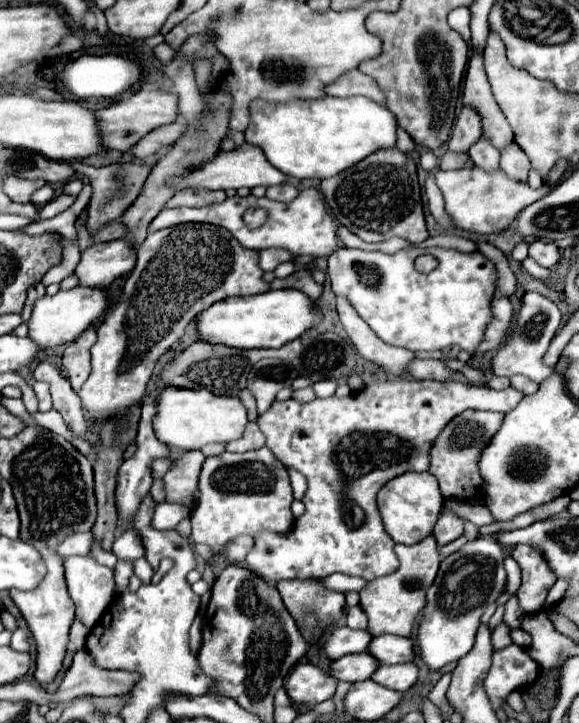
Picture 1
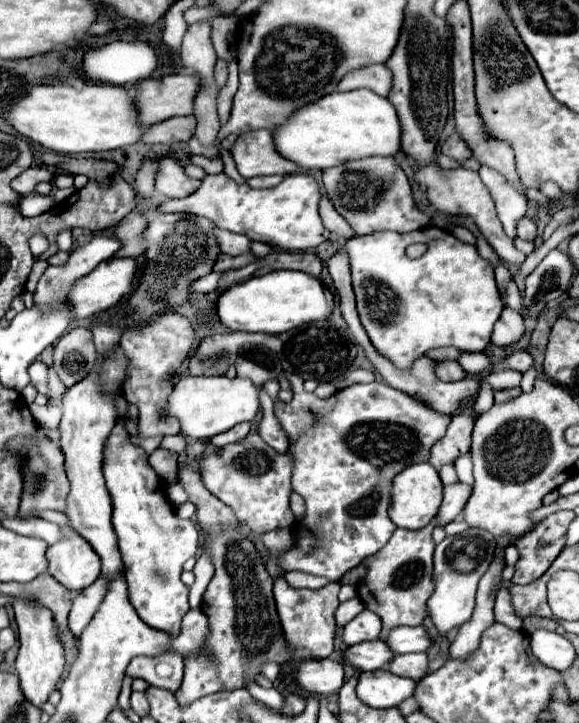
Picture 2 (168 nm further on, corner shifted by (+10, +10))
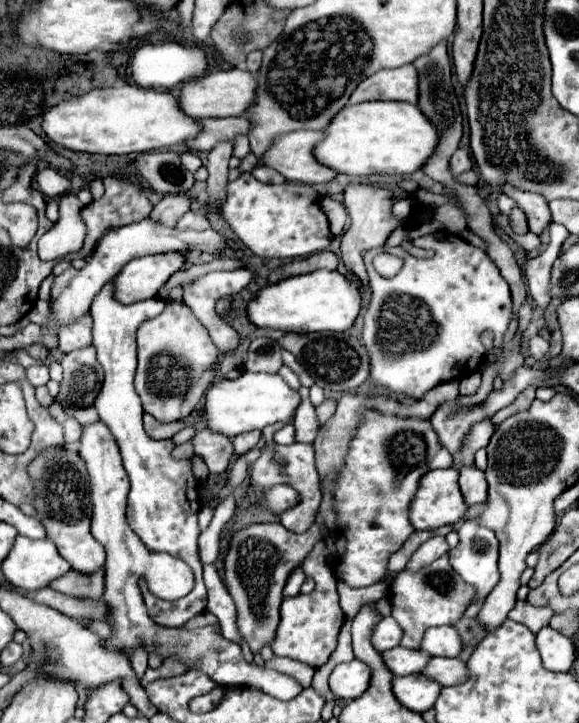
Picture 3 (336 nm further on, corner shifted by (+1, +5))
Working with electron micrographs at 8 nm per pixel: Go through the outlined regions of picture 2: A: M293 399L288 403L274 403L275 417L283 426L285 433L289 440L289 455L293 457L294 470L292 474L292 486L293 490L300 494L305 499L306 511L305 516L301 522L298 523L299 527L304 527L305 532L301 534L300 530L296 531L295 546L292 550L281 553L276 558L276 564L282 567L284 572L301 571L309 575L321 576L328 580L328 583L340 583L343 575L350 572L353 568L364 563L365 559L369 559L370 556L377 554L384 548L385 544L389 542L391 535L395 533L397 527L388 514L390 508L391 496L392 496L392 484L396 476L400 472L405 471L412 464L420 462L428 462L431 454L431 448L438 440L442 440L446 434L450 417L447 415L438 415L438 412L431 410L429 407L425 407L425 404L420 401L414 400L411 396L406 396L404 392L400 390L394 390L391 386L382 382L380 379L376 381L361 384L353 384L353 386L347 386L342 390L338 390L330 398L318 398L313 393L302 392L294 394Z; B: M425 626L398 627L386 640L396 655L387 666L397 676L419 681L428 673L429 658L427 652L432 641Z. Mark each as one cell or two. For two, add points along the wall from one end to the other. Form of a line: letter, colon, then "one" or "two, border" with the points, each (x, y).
A: one
B: two, border (426, 653), (423, 651), (399, 653), (396, 655)

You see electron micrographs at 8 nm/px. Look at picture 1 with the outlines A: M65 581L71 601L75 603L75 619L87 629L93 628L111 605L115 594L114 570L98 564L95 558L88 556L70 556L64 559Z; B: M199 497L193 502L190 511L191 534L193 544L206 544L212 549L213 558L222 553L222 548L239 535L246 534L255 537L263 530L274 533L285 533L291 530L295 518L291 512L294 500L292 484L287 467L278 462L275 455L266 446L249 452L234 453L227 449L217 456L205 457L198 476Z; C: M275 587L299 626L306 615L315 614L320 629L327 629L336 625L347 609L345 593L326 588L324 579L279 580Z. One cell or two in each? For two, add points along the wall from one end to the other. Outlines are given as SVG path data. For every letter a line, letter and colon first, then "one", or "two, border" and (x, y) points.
A: one
B: one
C: one

